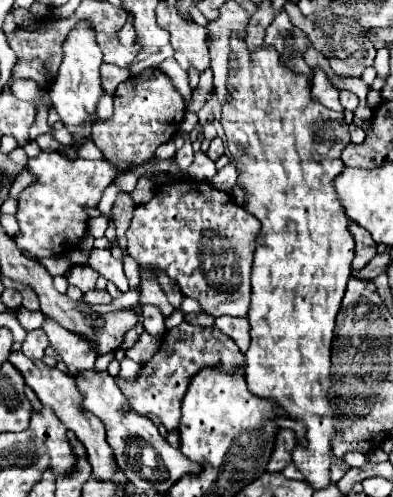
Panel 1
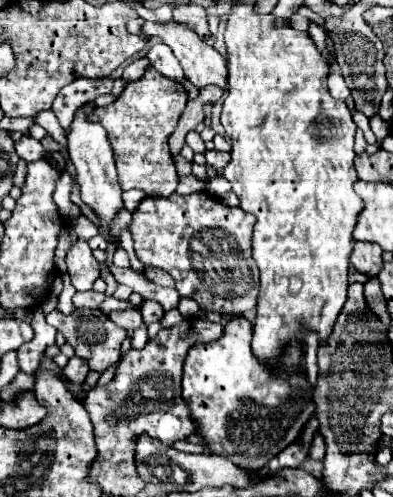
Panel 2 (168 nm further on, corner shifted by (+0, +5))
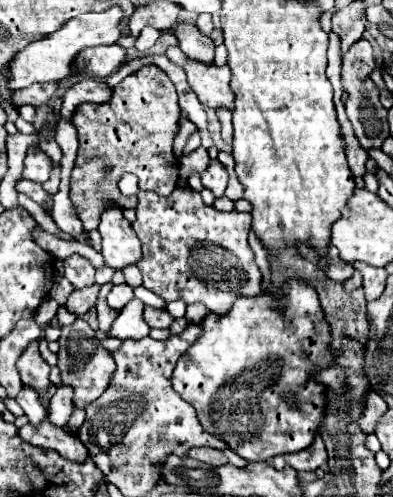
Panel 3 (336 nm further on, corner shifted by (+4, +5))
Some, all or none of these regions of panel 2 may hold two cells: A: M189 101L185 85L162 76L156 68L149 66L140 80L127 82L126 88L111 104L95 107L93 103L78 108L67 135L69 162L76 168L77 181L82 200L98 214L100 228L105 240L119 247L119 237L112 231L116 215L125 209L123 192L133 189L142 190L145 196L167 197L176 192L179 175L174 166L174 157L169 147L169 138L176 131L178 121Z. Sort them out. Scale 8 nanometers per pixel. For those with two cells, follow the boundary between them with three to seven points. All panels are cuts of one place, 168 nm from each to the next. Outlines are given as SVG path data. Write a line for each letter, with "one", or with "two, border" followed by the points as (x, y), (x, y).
A: two, border (94, 106), (86, 117), (105, 130), (114, 154), (117, 181), (123, 191)

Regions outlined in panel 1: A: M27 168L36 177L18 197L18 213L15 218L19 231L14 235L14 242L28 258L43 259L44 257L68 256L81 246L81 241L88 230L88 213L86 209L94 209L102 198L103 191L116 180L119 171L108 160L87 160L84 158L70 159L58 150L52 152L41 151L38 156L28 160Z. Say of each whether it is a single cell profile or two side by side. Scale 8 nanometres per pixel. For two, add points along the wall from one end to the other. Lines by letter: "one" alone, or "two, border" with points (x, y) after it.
A: one

